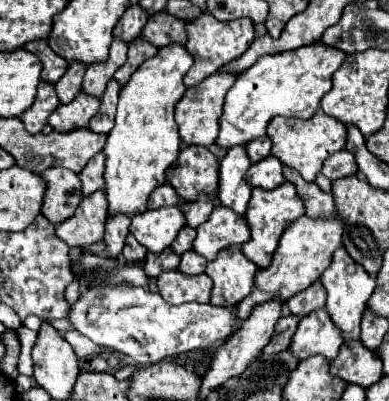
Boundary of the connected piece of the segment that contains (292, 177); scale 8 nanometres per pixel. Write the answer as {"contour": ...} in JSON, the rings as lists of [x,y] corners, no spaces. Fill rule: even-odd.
{"contour":[[[283,166],[283,176],[287,182],[295,184],[297,194],[301,196],[301,200],[307,208],[307,214],[311,218],[333,218],[335,216],[335,204],[333,204],[331,194],[319,190],[319,186],[315,182],[305,182],[301,178],[301,174],[293,172],[293,168]]]}

